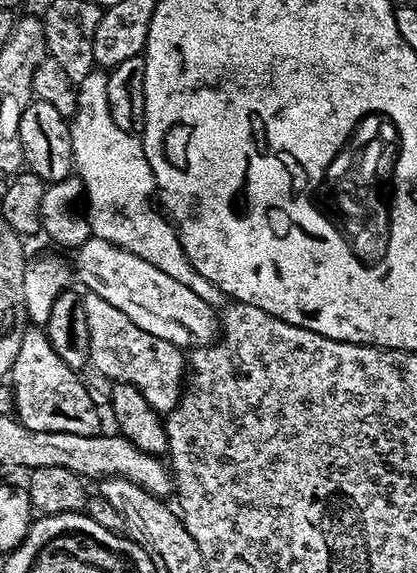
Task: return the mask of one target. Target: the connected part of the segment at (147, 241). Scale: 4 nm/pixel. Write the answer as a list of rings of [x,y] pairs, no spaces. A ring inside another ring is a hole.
[[[105,71],[90,72],[88,78],[77,85],[78,109],[70,120],[74,167],[86,187],[84,199],[91,233],[136,254],[138,258],[144,258],[144,262],[152,262],[152,266],[164,270],[164,274],[200,294],[200,298],[214,309],[221,309],[228,297],[215,284],[208,282],[196,266],[192,266],[174,225],[156,207],[152,199],[156,192],[152,166],[148,166],[141,139],[135,133],[116,126],[113,121],[115,112],[110,108],[108,84]]]

